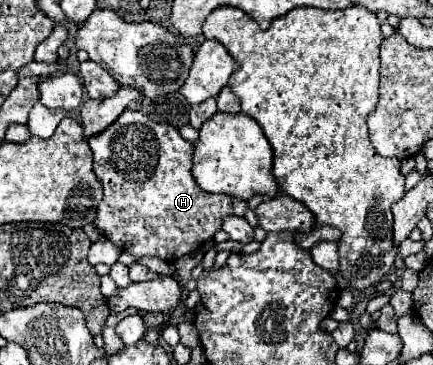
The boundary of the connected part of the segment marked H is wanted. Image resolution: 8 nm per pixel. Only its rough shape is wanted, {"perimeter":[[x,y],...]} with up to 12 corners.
{"perimeter":[[125,110],[91,136],[95,226],[173,262],[233,214],[193,144]]}

